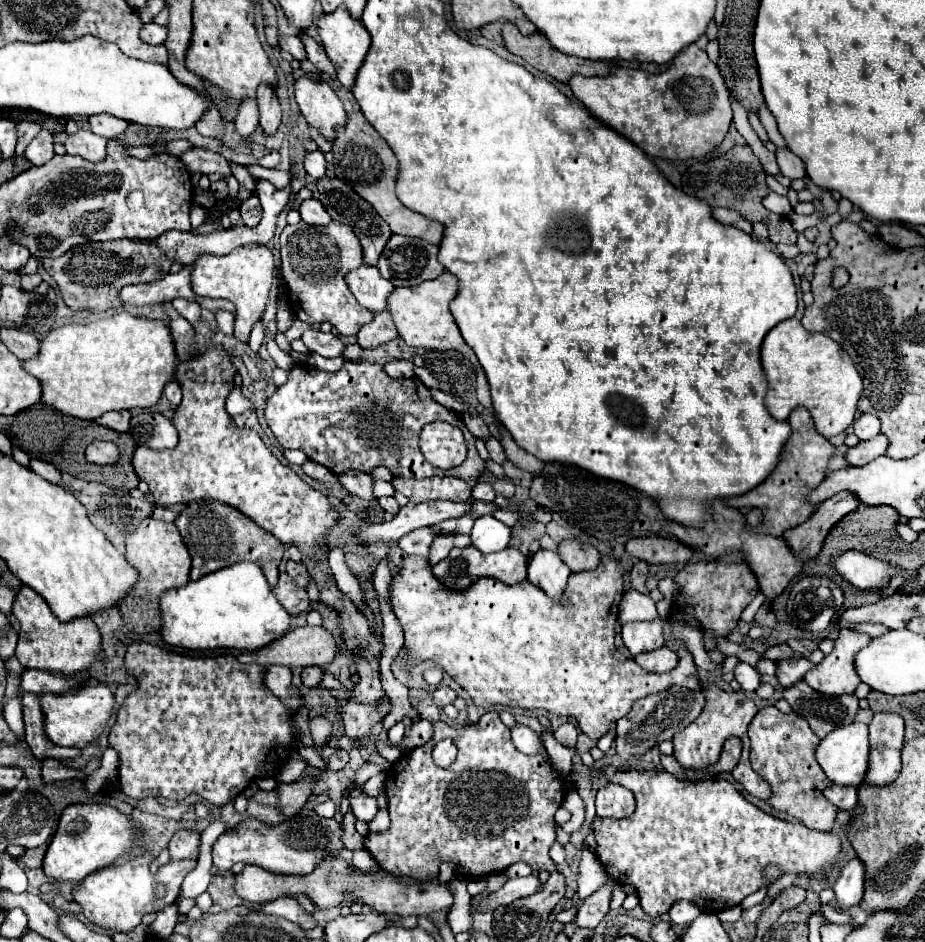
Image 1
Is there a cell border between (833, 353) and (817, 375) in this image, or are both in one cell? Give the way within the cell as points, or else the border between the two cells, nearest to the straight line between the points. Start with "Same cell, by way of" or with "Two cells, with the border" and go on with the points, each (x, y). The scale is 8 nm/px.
Same cell, by way of (831, 372)

